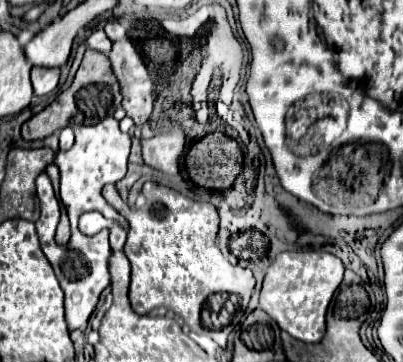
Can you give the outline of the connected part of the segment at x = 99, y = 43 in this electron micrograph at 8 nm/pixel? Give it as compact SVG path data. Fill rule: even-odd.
M97 28L97 30L93 30L91 36L87 38L87 46L93 48L93 50L99 50L99 52L103 52L103 54L107 54L107 52L111 50L111 40L107 38L107 34L105 34L101 28Z

